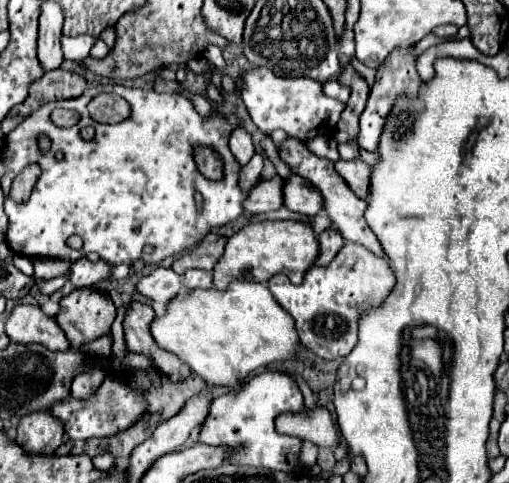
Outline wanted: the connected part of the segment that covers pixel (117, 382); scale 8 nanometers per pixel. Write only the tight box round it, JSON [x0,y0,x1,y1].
[48,374,148,440]

